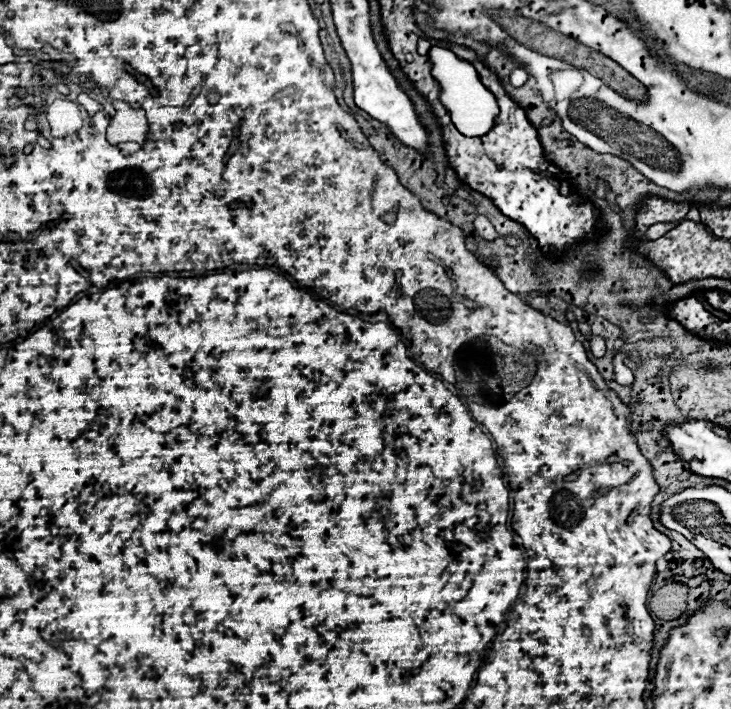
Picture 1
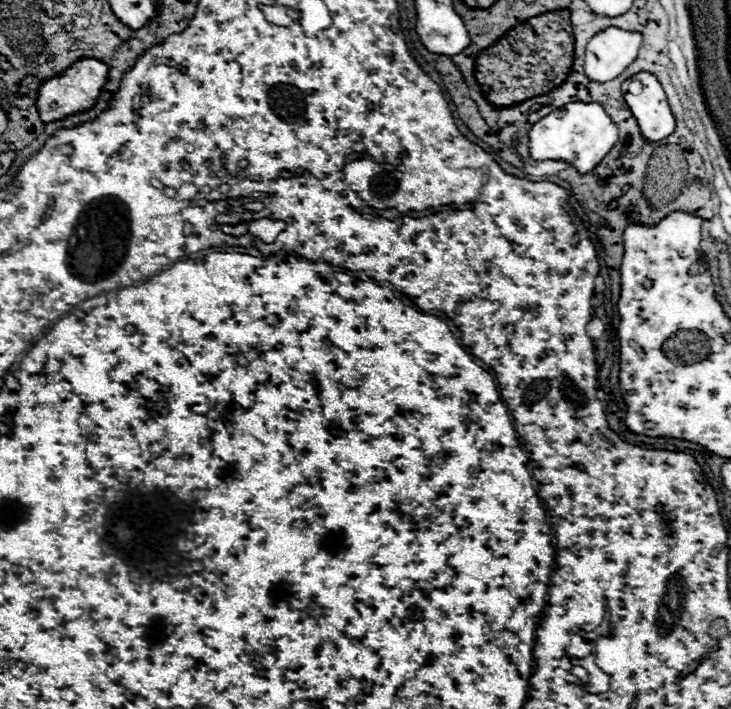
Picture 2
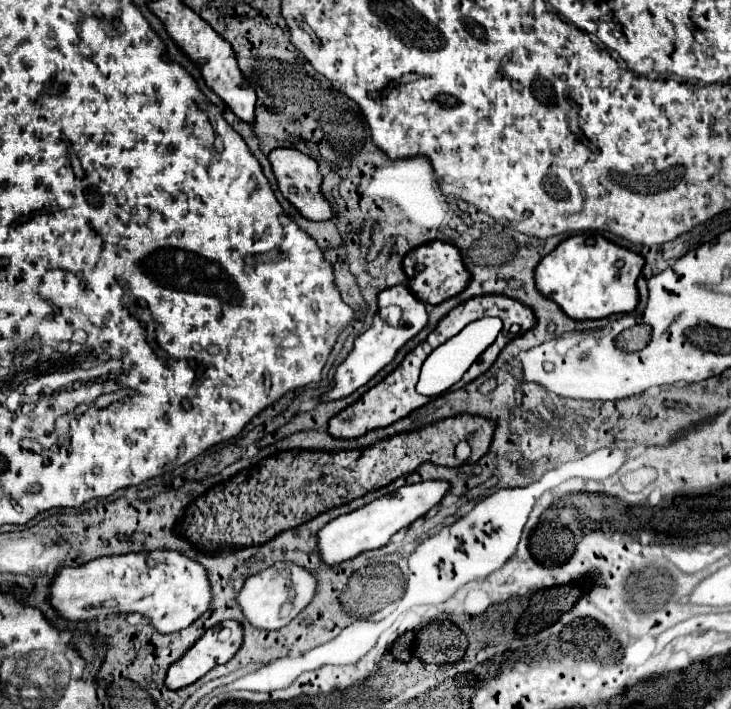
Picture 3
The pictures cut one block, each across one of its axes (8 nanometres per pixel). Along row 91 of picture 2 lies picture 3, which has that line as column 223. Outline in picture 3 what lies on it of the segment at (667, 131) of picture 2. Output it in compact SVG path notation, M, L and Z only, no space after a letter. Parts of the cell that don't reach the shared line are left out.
M234 620L220 622L218 626L206 630L206 632L194 642L194 646L192 646L180 660L176 660L176 662L168 668L164 686L170 688L170 690L180 690L180 688L196 682L200 676L204 676L204 674L206 674L208 670L212 670L214 666L228 662L228 660L236 654L236 650L240 648L240 644L242 644L242 628L240 628L240 624L234 622Z

